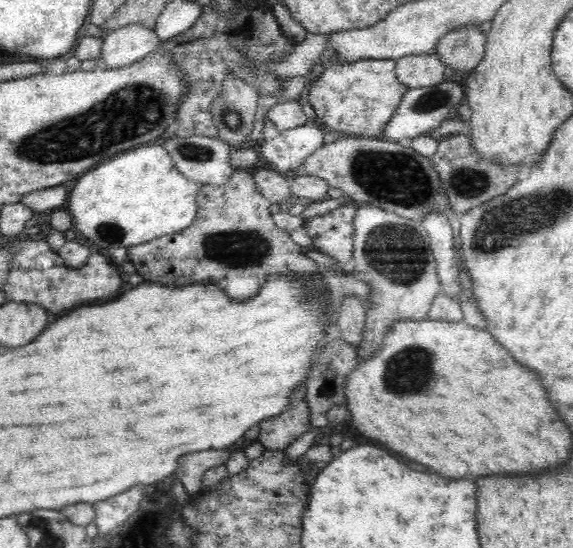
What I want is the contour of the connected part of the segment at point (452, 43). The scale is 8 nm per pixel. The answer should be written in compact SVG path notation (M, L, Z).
M462 25L442 35L434 51L446 67L470 71L481 63L485 54L487 36L475 25Z

